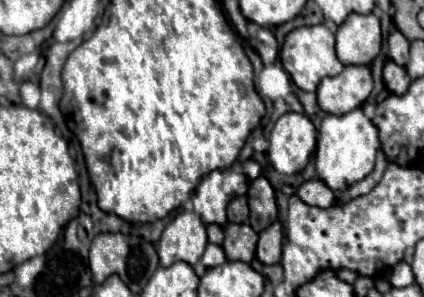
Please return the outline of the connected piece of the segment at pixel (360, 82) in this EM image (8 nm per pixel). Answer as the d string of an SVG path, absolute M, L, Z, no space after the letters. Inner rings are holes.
M346 66L338 76L320 82L318 108L326 114L344 116L362 106L372 92L372 76L368 66Z

